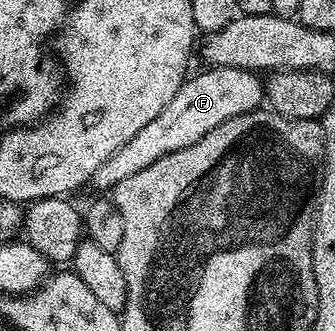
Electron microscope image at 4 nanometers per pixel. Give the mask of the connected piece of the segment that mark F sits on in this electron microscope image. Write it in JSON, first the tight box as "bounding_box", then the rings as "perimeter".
{"bounding_box":[95,67,266,187],"perimeter":[[[208,67],[205,73],[197,77],[189,76],[181,85],[180,90],[170,99],[166,107],[130,143],[118,147],[106,163],[102,163],[100,170],[96,172],[95,184],[111,187],[117,181],[126,179],[138,171],[145,169],[166,153],[173,153],[182,147],[190,147],[190,143],[196,143],[214,127],[226,123],[226,119],[255,113],[266,101],[266,85],[260,82],[255,72],[250,69],[235,69],[234,67]]]}

